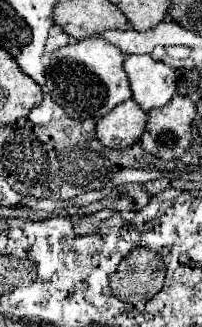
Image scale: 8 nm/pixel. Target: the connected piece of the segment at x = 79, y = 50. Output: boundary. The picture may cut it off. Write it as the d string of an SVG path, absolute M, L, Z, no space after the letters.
M98 36L78 40L76 44L66 44L52 54L50 68L46 70L46 88L50 90L52 100L58 102L70 118L100 120L116 104L132 98L122 62L124 54Z

